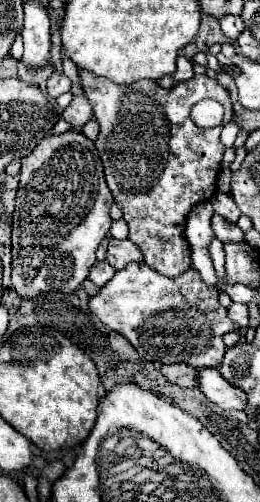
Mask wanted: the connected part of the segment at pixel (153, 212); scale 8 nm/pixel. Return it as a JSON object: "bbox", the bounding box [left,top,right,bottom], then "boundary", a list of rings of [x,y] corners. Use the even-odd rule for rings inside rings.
{"bbox":[79,70,233,278],"boundary":[[[79,70],[79,74],[85,96],[93,106],[95,120],[101,126],[95,146],[103,160],[105,178],[113,192],[113,198],[123,210],[123,220],[129,224],[129,240],[139,246],[143,262],[147,266],[161,272],[163,276],[175,278],[193,266],[191,248],[185,236],[185,220],[195,204],[211,200],[213,192],[217,192],[215,184],[225,150],[225,146],[219,140],[219,134],[233,116],[229,92],[207,74],[193,76],[191,80],[181,82],[171,90],[161,88],[155,80],[139,80],[129,86],[117,86],[105,78],[95,78],[91,72],[85,70]],[[203,98],[217,98],[225,108],[223,124],[219,124],[217,128],[197,128],[189,118],[191,106]]]}

